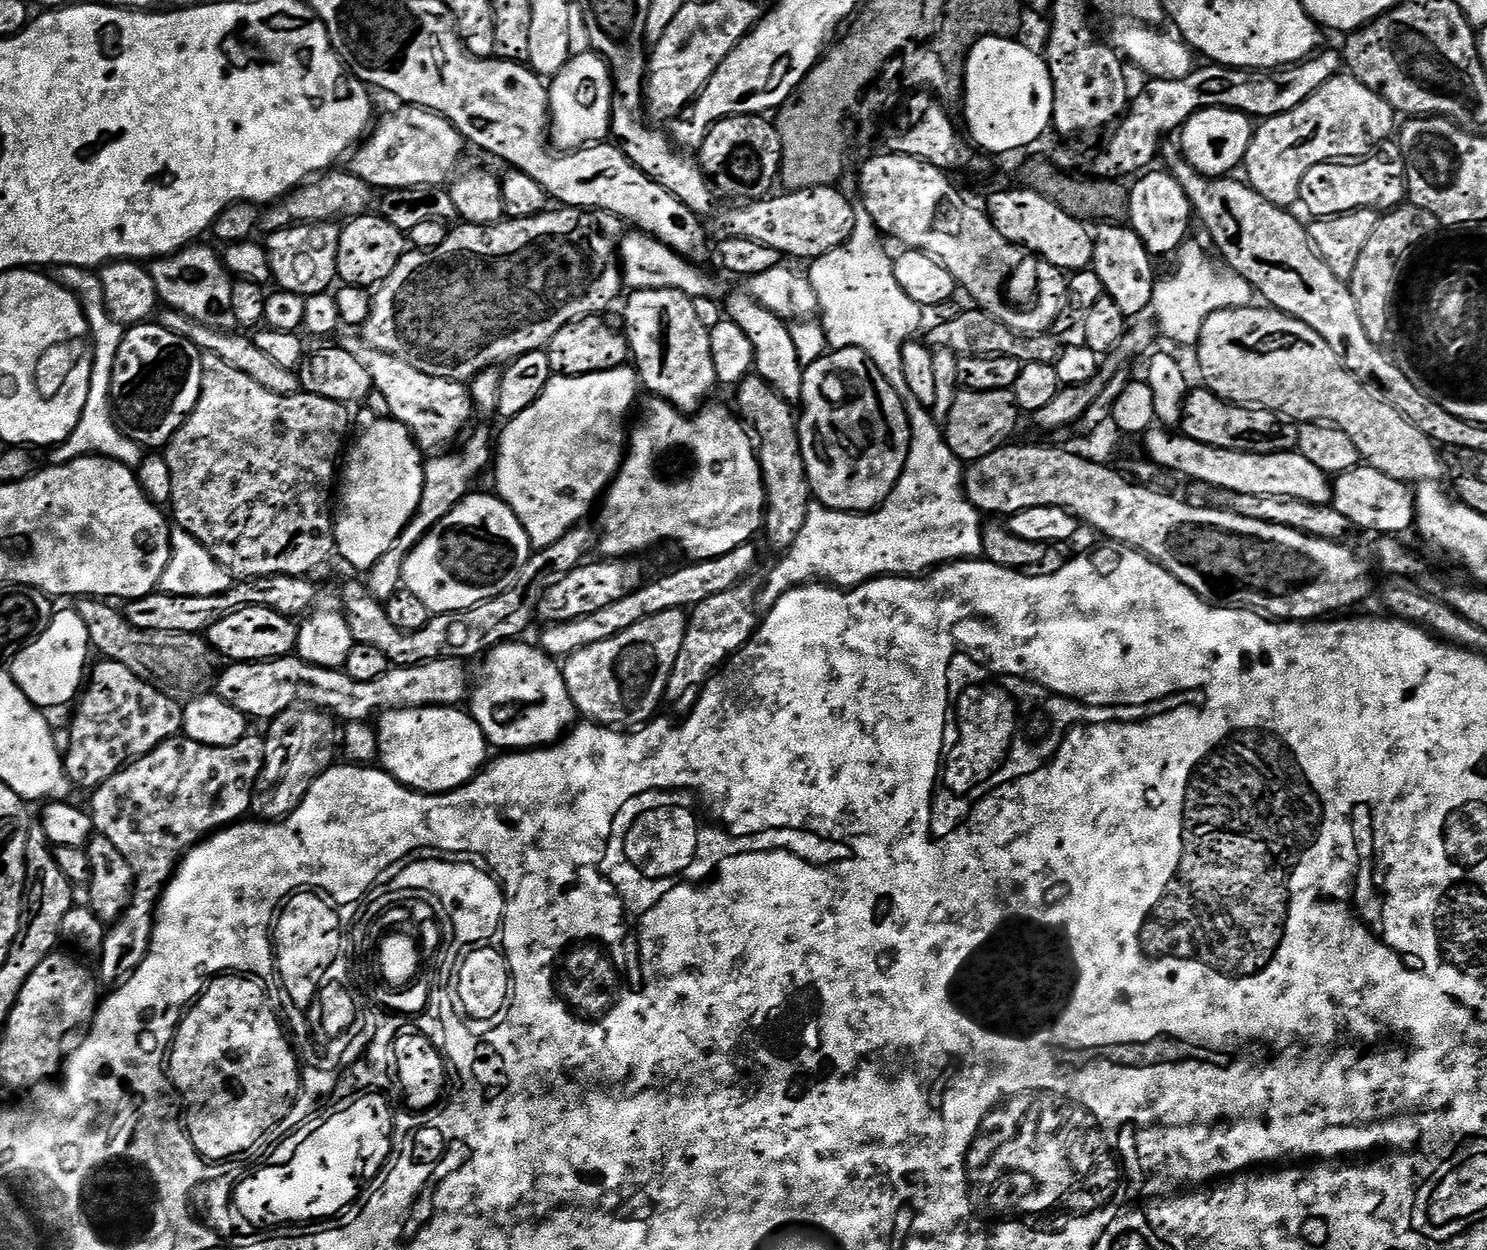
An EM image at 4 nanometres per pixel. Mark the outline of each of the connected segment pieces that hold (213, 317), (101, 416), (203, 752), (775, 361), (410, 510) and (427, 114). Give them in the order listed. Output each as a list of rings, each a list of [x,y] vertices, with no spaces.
[[[196,242],[180,249],[172,256],[161,256],[159,260],[151,261],[150,271],[156,295],[167,307],[186,314],[194,322],[200,322],[202,326],[225,330],[237,327],[234,310],[230,306],[234,280],[225,268],[219,251],[207,248],[204,242]]]
[[[62,267],[57,269],[56,278],[64,288],[75,293],[86,314],[92,335],[92,373],[90,374],[90,394],[86,394],[86,410],[82,410],[82,418],[78,418],[78,426],[74,426],[70,438],[55,445],[47,453],[47,463],[49,465],[65,464],[83,456],[97,455],[117,460],[127,468],[136,470],[145,458],[145,449],[120,429],[112,407],[114,358],[118,358],[118,346],[122,346],[124,341],[125,325],[110,318],[102,298],[102,286],[97,273],[82,267]]]
[[[246,735],[234,746],[221,748],[177,738],[162,742],[150,750],[150,754],[139,756],[125,764],[105,784],[91,793],[90,815],[95,831],[110,838],[110,842],[118,846],[122,858],[130,862],[130,870],[134,870],[136,879],[130,906],[104,933],[104,944],[98,953],[98,980],[101,985],[122,984],[134,974],[134,970],[138,970],[138,966],[142,966],[146,954],[152,950],[152,931],[156,925],[156,909],[160,906],[160,897],[164,895],[164,888],[172,879],[180,861],[184,859],[184,853],[195,848],[201,840],[208,839],[212,833],[243,821],[249,815],[252,793],[256,791],[256,780],[260,777],[263,765],[264,741],[259,735]]]
[[[747,291],[732,295],[724,304],[727,319],[741,327],[742,334],[750,338],[750,346],[754,346],[755,375],[763,378],[766,383],[779,394],[787,404],[799,405],[802,398],[802,382],[805,367],[798,360],[797,347],[791,338],[791,327],[780,316],[766,310]]]
[[[364,410],[357,420],[355,417],[354,424],[354,439],[338,472],[338,503],[334,508],[335,551],[350,567],[367,570],[374,566],[374,562],[378,562],[378,558],[382,558],[382,554],[390,550],[390,546],[394,546],[398,534],[402,534],[402,530],[414,518],[418,502],[422,498],[425,457],[416,444],[416,439],[412,437],[412,431],[402,422],[376,417],[374,413]]]
[[[400,106],[397,109],[393,116],[386,117],[380,125],[377,123],[367,139],[351,153],[350,171],[373,190],[447,185],[466,149],[464,137],[445,116],[429,108]]]

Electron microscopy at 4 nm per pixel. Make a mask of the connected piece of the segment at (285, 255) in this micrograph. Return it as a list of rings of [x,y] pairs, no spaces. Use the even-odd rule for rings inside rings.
[[[297,224],[294,228],[278,230],[267,237],[266,247],[270,258],[270,270],[275,287],[282,292],[298,294],[302,297],[317,296],[328,292],[337,283],[336,259],[341,225]]]

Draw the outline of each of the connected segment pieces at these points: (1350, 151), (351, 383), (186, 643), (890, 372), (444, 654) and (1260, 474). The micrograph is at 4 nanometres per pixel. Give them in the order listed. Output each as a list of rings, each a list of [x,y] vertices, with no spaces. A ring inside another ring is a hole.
[[[1351,74],[1330,78],[1322,90],[1314,90],[1302,106],[1286,114],[1272,116],[1253,131],[1242,165],[1246,182],[1266,202],[1291,209],[1300,199],[1302,178],[1310,166],[1351,162],[1371,156],[1374,149],[1397,131],[1398,113],[1370,86]],[[1393,131],[1393,132],[1392,132]],[[1248,175],[1248,176],[1247,176]]]
[[[264,326],[252,336],[252,341],[254,346],[258,346],[258,350],[263,350],[270,359],[283,366],[284,369],[291,372],[296,372],[298,369],[300,386],[303,391],[318,394],[322,398],[330,398],[339,404],[363,405],[367,395],[373,390],[370,370],[366,370],[366,366],[361,366],[358,358],[354,358],[354,354],[346,354],[343,346],[320,348],[317,352],[310,353],[304,360],[304,344],[300,338],[302,338],[300,332],[274,330]]]
[[[80,598],[75,601],[74,607],[76,613],[82,618],[82,622],[86,622],[89,645],[95,651],[97,648],[103,659],[122,662],[122,666],[126,666],[126,670],[134,670],[134,674],[138,674],[138,678],[142,678],[150,686],[162,690],[162,694],[166,694],[170,698],[187,702],[193,696],[205,695],[215,685],[216,678],[222,671],[222,657],[210,647],[207,639],[201,633],[174,634],[166,630],[138,630],[138,626],[130,626],[130,622],[119,607],[113,606],[104,598]]]
[[[859,196],[853,197],[851,209],[854,210],[855,224],[851,238],[840,247],[811,261],[806,275],[814,287],[815,297],[818,298],[820,323],[829,347],[833,351],[848,348],[862,350],[878,370],[882,371],[882,376],[893,387],[898,398],[902,398],[910,426],[906,466],[886,502],[874,512],[835,512],[819,502],[809,504],[806,522],[802,522],[798,538],[794,538],[787,552],[779,557],[780,562],[769,574],[764,588],[762,584],[758,600],[765,609],[773,608],[778,598],[782,598],[782,594],[786,594],[791,588],[799,588],[802,584],[820,581],[847,590],[856,588],[868,580],[875,580],[877,576],[915,578],[931,572],[941,564],[951,564],[953,560],[975,560],[984,554],[982,513],[968,501],[968,495],[964,493],[965,465],[954,454],[954,450],[950,450],[941,421],[935,420],[930,409],[922,406],[918,398],[914,398],[907,385],[906,374],[902,373],[901,350],[908,340],[918,334],[916,332],[920,328],[924,310],[907,297],[902,291],[902,286],[895,281],[893,257],[890,254],[888,256],[880,244],[879,228],[865,202]]]
[[[577,526],[566,534],[562,534],[562,538],[558,542],[554,542],[554,546],[546,546],[533,551],[531,558],[528,559],[528,565],[524,567],[518,578],[518,582],[514,586],[510,586],[510,590],[506,590],[478,606],[467,608],[464,612],[437,612],[426,622],[426,626],[422,626],[422,630],[414,630],[413,632],[398,630],[398,626],[394,626],[394,622],[390,622],[390,618],[386,618],[383,603],[372,597],[372,591],[368,589],[367,583],[363,579],[352,580],[340,592],[340,600],[344,603],[342,611],[350,626],[352,639],[357,644],[375,646],[377,650],[382,650],[382,654],[386,654],[389,665],[398,668],[409,668],[426,662],[453,658],[472,662],[475,656],[477,658],[483,657],[491,648],[497,648],[499,644],[506,644],[523,637],[520,635],[536,620],[536,607],[542,594],[546,594],[546,590],[550,590],[550,586],[554,586],[554,582],[562,582],[562,578],[569,576],[578,565],[589,559],[588,551],[591,548],[593,551],[597,547],[598,536],[593,529],[592,533],[590,529],[584,527]]]
[[[1164,426],[1149,428],[1143,433],[1143,440],[1144,448],[1148,451],[1145,452],[1147,459],[1165,473],[1177,472],[1180,476],[1189,476],[1196,484],[1208,484],[1212,488],[1230,490],[1234,494],[1277,496],[1310,504],[1326,504],[1332,498],[1332,480],[1298,450],[1278,454],[1250,454],[1226,450],[1194,442],[1194,438],[1186,438]]]

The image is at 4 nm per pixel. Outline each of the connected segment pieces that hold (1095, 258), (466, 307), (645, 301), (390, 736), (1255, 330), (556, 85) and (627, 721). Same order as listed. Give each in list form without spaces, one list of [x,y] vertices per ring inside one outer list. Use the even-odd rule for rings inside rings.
[[[1101,223],[1095,229],[1092,242],[1091,271],[1098,274],[1106,295],[1118,305],[1126,318],[1140,318],[1152,307],[1152,295],[1158,279],[1158,272],[1152,269],[1154,257],[1146,250],[1142,238],[1131,226]]]
[[[556,206],[530,218],[517,220],[505,218],[496,224],[460,222],[455,227],[449,231],[446,242],[442,242],[442,246],[427,250],[409,250],[404,253],[398,266],[394,266],[394,270],[390,270],[390,274],[375,289],[371,297],[369,316],[362,325],[362,338],[370,346],[386,354],[394,354],[394,358],[402,358],[402,362],[410,362],[410,366],[414,366],[414,370],[422,370],[422,374],[430,374],[434,378],[470,382],[478,373],[485,372],[487,368],[504,366],[527,352],[547,349],[548,343],[552,341],[554,334],[558,334],[558,330],[562,330],[562,326],[573,324],[575,320],[581,320],[587,316],[607,313],[606,310],[611,306],[612,300],[620,296],[622,272],[618,267],[618,249],[621,240],[626,235],[626,224],[614,214],[597,208],[589,210]]]
[[[642,290],[633,291],[631,295],[624,308],[622,331],[628,338],[628,350],[641,385],[649,388],[653,397],[665,400],[680,412],[695,413],[709,399],[707,396],[711,394],[712,387],[718,384],[714,358],[710,354],[710,330],[698,322],[692,297],[678,290]]]
[[[453,706],[381,713],[376,724],[381,768],[400,784],[428,795],[443,795],[471,781],[485,767],[490,745],[471,713],[462,711]]]
[[[1271,306],[1218,310],[1210,314],[1206,322],[1202,322],[1194,352],[1200,363],[1203,387],[1209,388],[1218,398],[1229,400],[1232,404],[1265,408],[1267,412],[1275,412],[1288,422],[1333,424],[1348,435],[1354,446],[1358,446],[1358,454],[1367,467],[1382,470],[1382,474],[1390,474],[1390,478],[1402,480],[1409,486],[1417,482],[1443,481],[1441,449],[1430,438],[1426,438],[1422,430],[1418,430],[1418,426],[1414,426],[1401,412],[1394,410],[1394,406],[1387,404],[1361,380],[1350,375],[1344,369],[1338,354],[1330,350],[1330,342],[1325,342],[1319,334],[1314,334],[1314,330],[1306,326],[1306,322],[1298,322],[1298,318],[1287,316]]]
[[[593,51],[572,56],[561,72],[551,77],[548,110],[550,140],[557,149],[575,150],[607,141],[612,131],[612,71],[607,60]]]
[[[680,610],[654,614],[630,626],[630,630],[622,630],[622,634],[606,638],[606,642],[594,642],[594,646],[586,646],[567,657],[562,664],[564,681],[577,713],[585,721],[617,730],[632,730],[649,723],[657,715],[656,707],[664,700],[670,670],[674,670],[674,662],[678,662],[678,650],[682,650],[687,625],[688,616]]]

